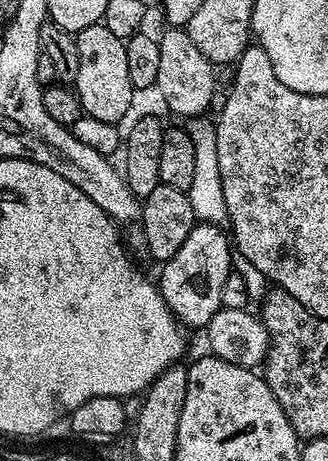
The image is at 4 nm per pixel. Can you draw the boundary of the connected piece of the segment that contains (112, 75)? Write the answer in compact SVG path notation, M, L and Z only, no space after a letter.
M104 23L87 27L76 34L77 79L75 92L84 116L103 119L103 123L117 125L129 113L135 90L127 72L127 47L119 35L107 31Z

